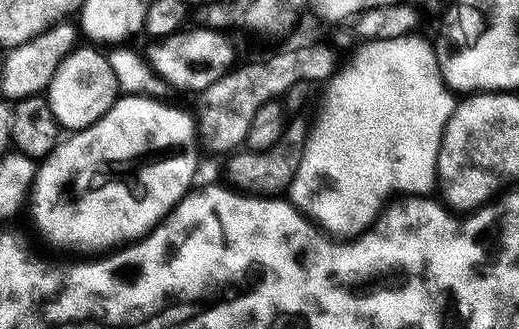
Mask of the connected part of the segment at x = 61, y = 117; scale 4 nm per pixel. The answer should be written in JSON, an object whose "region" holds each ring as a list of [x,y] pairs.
{"region":[[[96,47],[93,48],[74,48],[67,58],[63,58],[59,70],[55,70],[49,83],[47,99],[53,117],[62,129],[80,130],[91,126],[99,118],[103,118],[103,114],[107,114],[107,110],[111,110],[113,103],[119,99],[115,70],[111,70],[108,55]]]}

